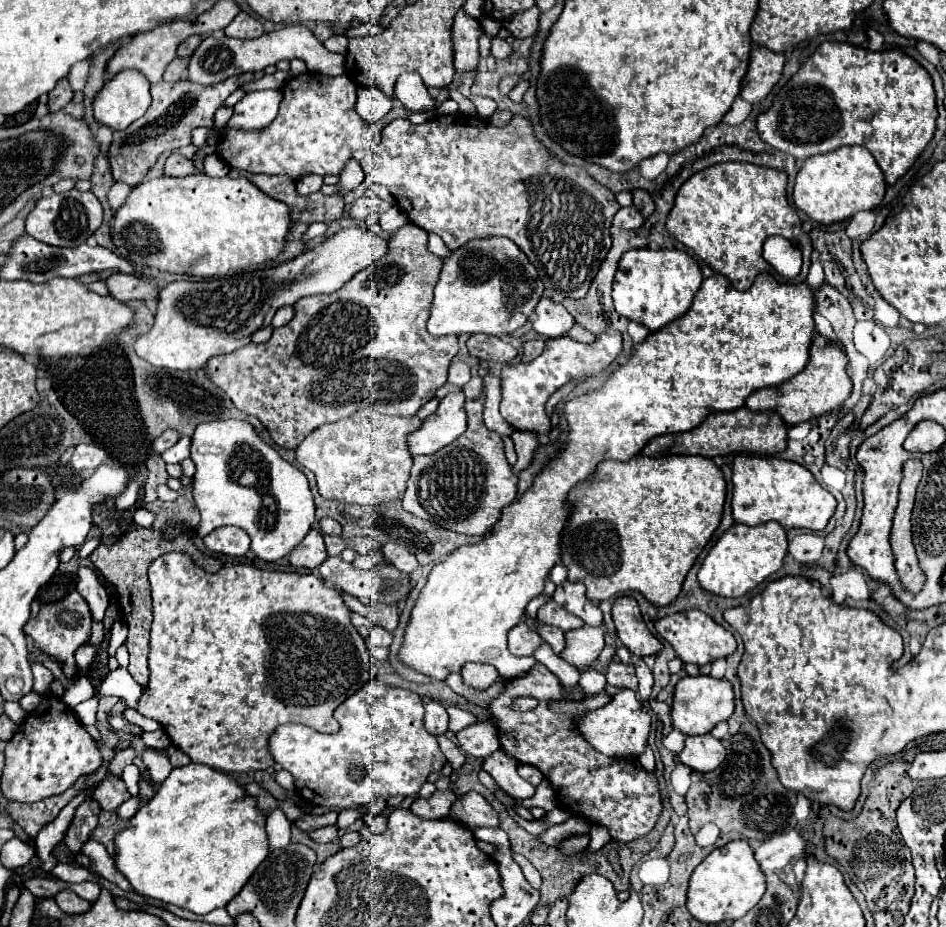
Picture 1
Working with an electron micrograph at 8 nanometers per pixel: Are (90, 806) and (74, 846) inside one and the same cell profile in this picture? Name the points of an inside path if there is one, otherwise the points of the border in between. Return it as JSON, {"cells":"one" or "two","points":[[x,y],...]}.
{"cells":"one","points":[[77,825]]}

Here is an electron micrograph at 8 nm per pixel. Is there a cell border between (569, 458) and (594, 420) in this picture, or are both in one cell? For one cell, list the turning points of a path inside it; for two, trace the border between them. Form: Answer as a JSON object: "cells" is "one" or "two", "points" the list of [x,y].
{"cells":"one","points":[[585,438]]}

